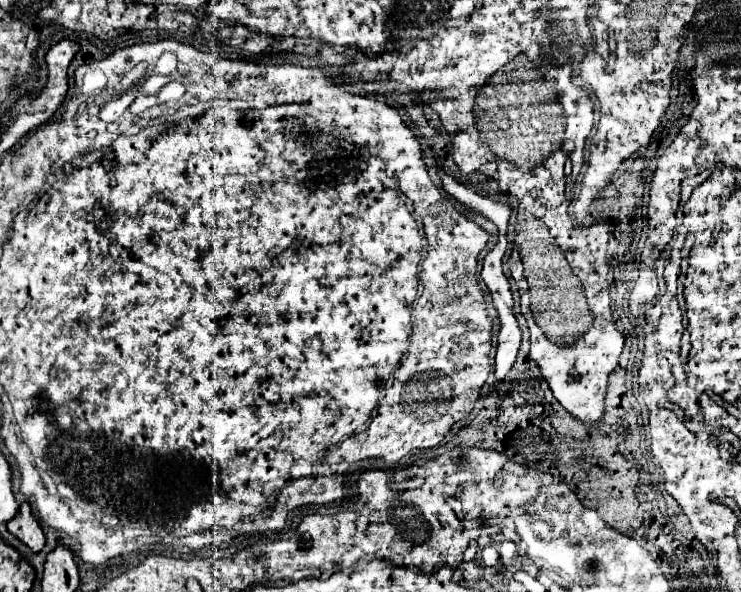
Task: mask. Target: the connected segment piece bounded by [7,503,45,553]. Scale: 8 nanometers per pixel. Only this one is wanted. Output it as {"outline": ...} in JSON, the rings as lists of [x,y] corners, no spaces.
{"outline":[[[29,503],[19,505],[19,513],[11,521],[7,521],[7,529],[17,539],[21,539],[25,545],[29,545],[31,551],[35,551],[35,553],[39,553],[45,545],[45,533],[41,529],[41,525],[37,523],[37,519],[33,517]]]}

